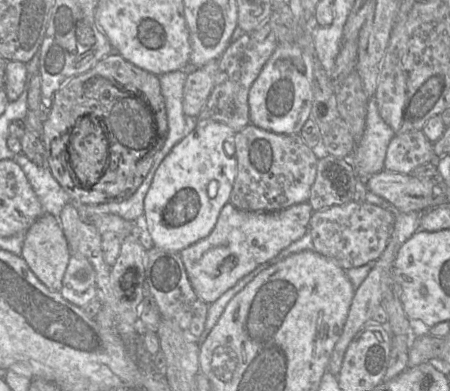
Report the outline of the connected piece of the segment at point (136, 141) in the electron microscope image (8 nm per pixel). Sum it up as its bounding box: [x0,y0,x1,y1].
[42,52,168,205]

